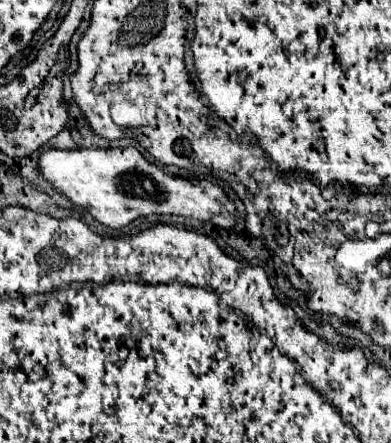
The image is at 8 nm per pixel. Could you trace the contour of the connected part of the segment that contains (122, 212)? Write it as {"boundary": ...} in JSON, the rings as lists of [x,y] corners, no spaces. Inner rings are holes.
{"boundary":[[[135,147],[75,151],[49,149],[41,153],[37,169],[59,195],[87,209],[99,223],[113,229],[121,229],[133,219],[151,213],[193,217],[223,229],[231,229],[235,225],[235,205],[225,197],[219,185],[211,181],[193,183],[181,177],[171,177],[157,165],[149,163]]]}

